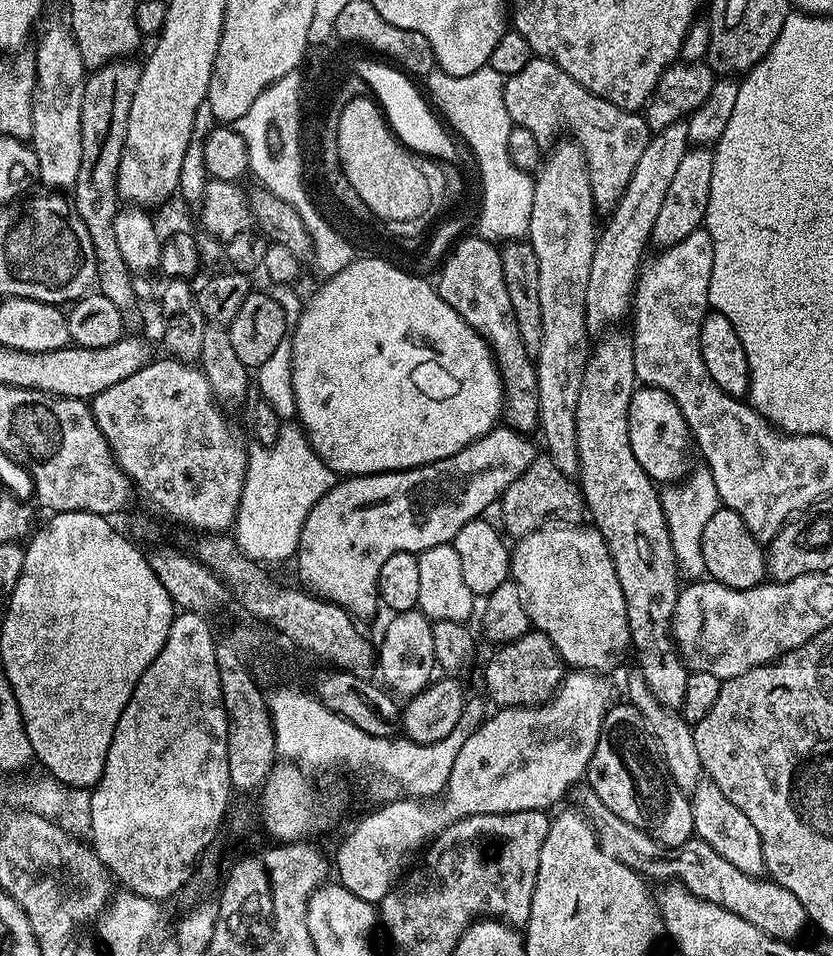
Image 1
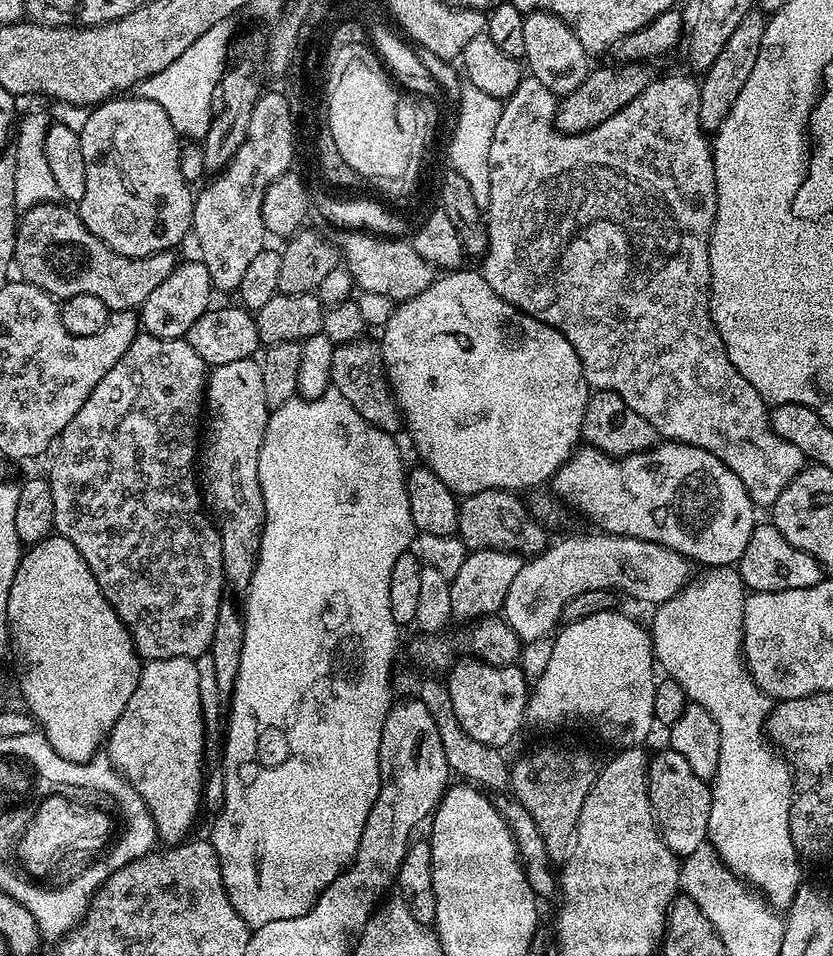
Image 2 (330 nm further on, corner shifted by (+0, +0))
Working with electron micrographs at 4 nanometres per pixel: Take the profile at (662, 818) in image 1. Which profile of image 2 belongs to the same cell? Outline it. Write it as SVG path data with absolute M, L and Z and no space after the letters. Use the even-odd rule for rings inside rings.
M670 742L654 744L648 754L642 758L640 769L640 791L652 814L652 825L656 837L664 844L664 849L673 857L685 858L701 847L706 830L706 810L709 793L698 778L694 778L694 770L686 766L686 758L682 758L682 750L678 750Z

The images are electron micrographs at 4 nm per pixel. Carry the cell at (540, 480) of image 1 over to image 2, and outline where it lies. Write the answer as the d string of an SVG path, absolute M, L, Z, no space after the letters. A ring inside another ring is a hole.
M487 488L460 500L459 541L467 551L518 552L520 556L536 555L544 551L548 537L543 523L528 511L527 503L509 489Z

